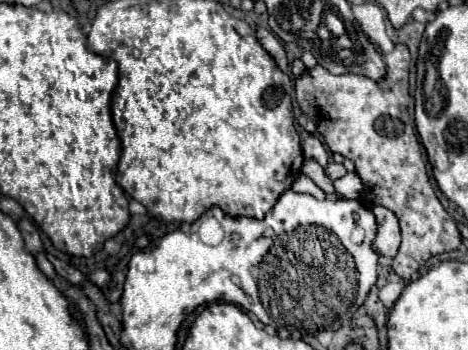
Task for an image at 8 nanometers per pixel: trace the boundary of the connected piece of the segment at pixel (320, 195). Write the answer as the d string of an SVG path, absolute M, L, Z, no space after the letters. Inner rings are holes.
M299 175L299 177L295 179L295 183L293 183L291 189L297 191L297 193L309 193L309 195L313 195L315 199L325 199L323 189L319 189L307 175Z

